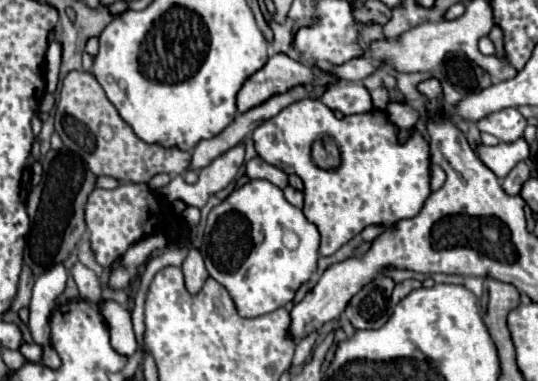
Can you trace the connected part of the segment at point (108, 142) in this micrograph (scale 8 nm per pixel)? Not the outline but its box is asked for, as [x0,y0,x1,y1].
[54,72,190,182]

